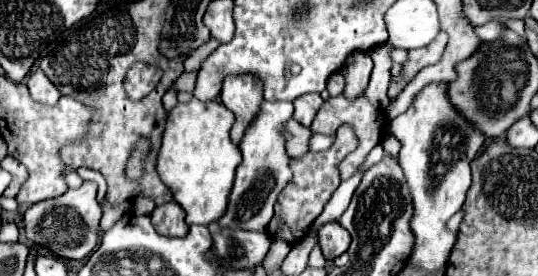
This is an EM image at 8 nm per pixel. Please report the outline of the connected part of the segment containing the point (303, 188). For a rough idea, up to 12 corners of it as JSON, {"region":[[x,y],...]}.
{"region":[[337,129],[329,151],[291,159],[269,235],[295,243],[339,187],[337,165],[357,145]]}

